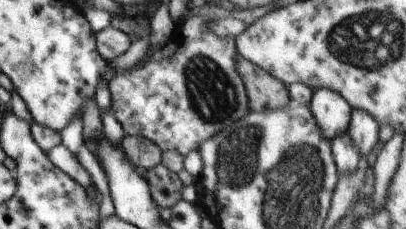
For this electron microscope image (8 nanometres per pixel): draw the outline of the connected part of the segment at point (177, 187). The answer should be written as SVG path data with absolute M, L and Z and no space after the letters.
M162 164L154 169L141 171L141 173L146 177L146 181L150 185L152 199L158 207L171 208L182 199L184 185L177 173L172 172Z

